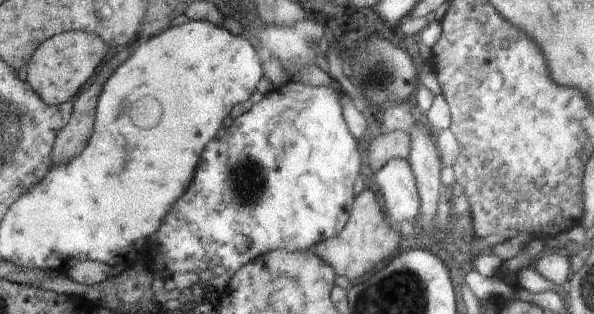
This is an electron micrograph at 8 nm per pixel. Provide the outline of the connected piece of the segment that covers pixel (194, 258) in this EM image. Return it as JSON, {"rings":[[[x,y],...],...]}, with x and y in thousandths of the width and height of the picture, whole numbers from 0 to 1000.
{"rings":[[[490,252],[473,283],[460,283],[446,299],[439,322],[426,331],[418,357],[396,376],[391,398],[375,411],[375,424],[369,424],[369,436],[362,436],[362,449],[355,449],[355,475],[348,475],[348,487],[342,487],[342,525],[335,525],[335,564],[328,570],[328,589],[322,589],[322,615],[315,615],[315,627],[308,627],[308,640],[301,640],[301,653],[295,653],[295,666],[288,666],[288,691],[279,697],[281,717],[274,713],[274,729],[266,736],[266,755],[295,748],[295,857],[283,857],[285,863],[295,863],[295,869],[322,863],[322,869],[335,873],[345,857],[355,860],[365,844],[374,844],[379,857],[392,866],[399,863],[402,850],[409,850],[416,831],[426,831],[429,818],[439,818],[449,799],[460,799],[460,793],[483,796],[485,803],[513,799],[524,790],[524,780],[574,742],[591,685],[594,621],[598,621],[594,583],[598,583],[609,525],[601,478],[601,443],[584,404],[577,366],[576,296],[581,290],[571,261],[562,258],[567,264],[567,277],[556,271],[530,277]]]}

